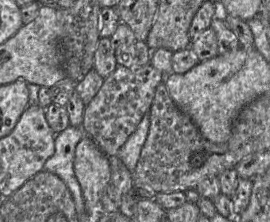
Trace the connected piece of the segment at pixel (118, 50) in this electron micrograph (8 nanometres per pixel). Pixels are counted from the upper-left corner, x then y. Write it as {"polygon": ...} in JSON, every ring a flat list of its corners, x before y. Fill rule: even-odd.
{"polygon":[[119,22,110,40,114,48,117,65,136,68,150,63,152,50,146,42,137,39,125,23]]}

